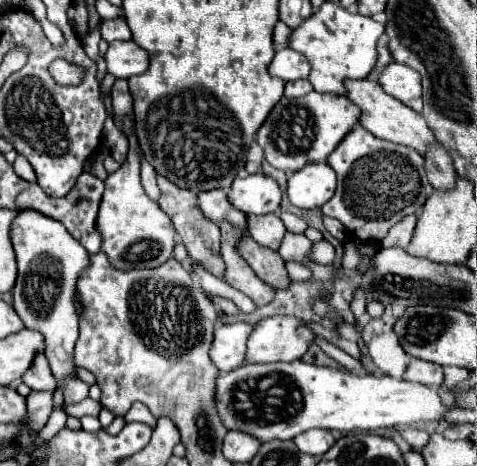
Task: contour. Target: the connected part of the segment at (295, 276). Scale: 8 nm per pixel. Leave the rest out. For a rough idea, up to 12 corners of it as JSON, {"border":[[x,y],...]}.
{"border":[[286,264],[290,282],[308,280],[308,268],[302,264]]}

